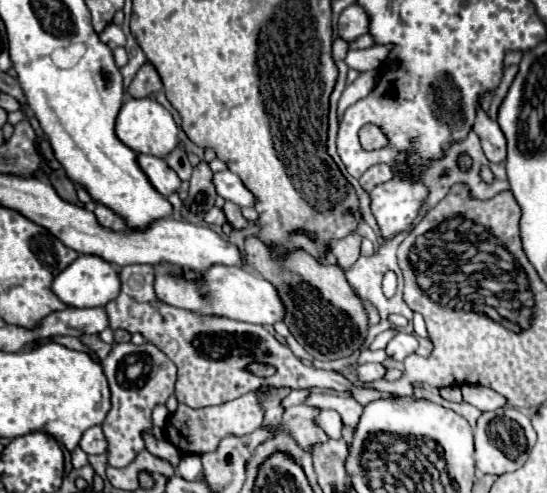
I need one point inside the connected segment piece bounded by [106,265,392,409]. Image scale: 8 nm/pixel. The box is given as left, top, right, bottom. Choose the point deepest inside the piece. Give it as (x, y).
(210, 353)

